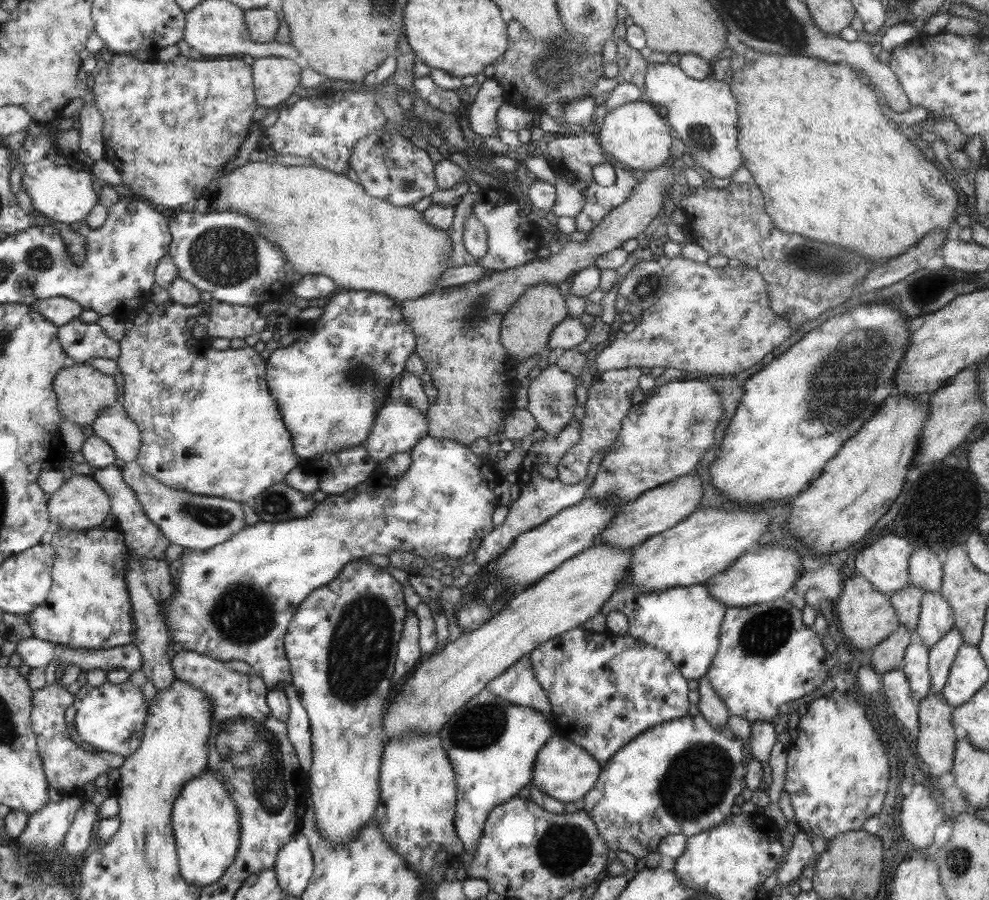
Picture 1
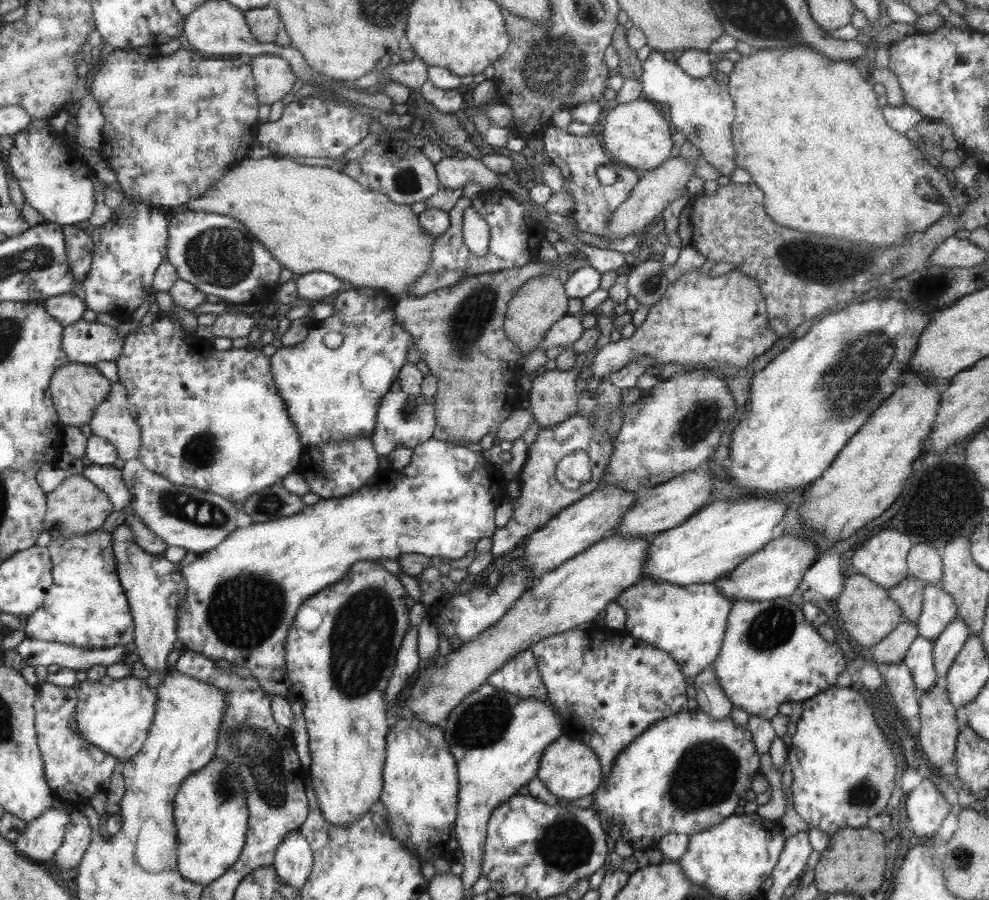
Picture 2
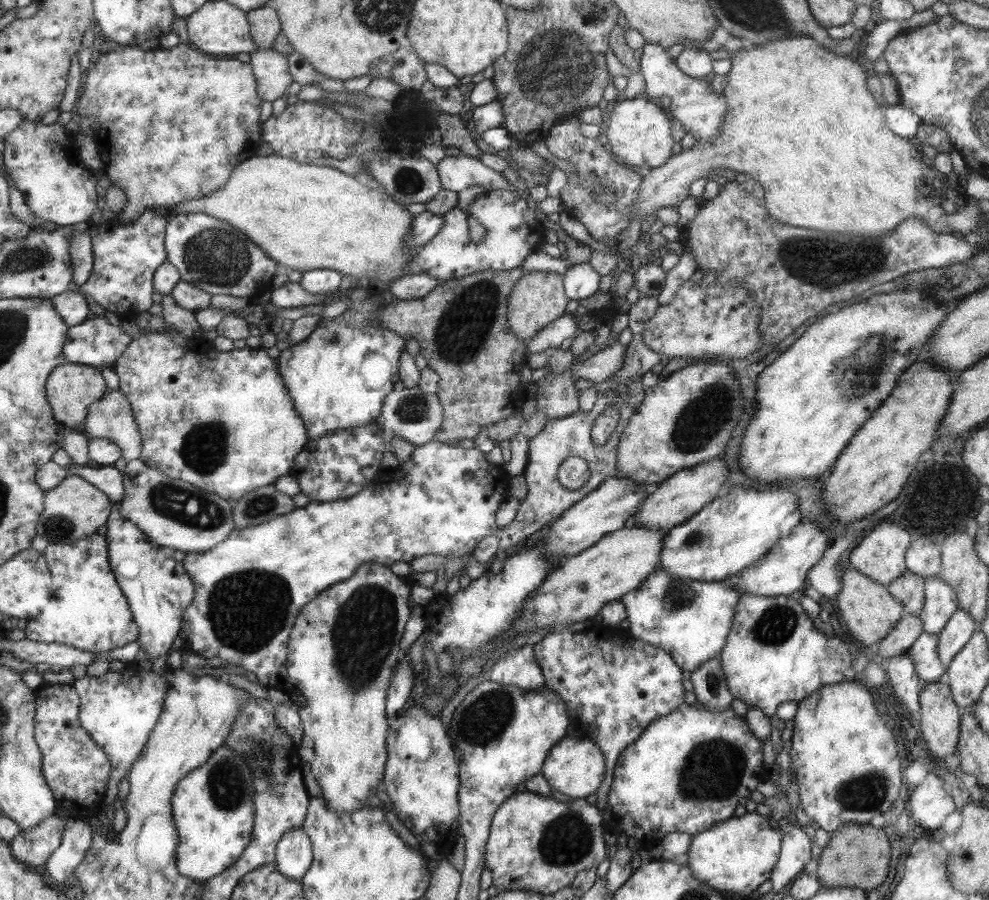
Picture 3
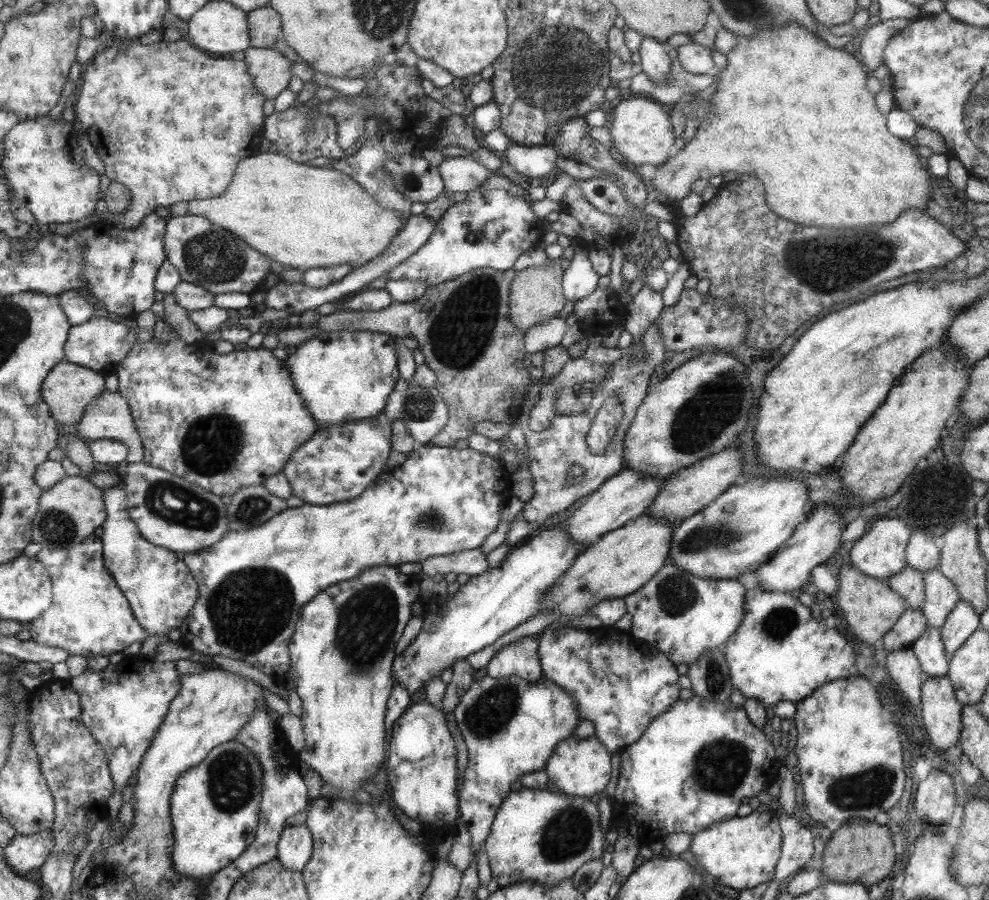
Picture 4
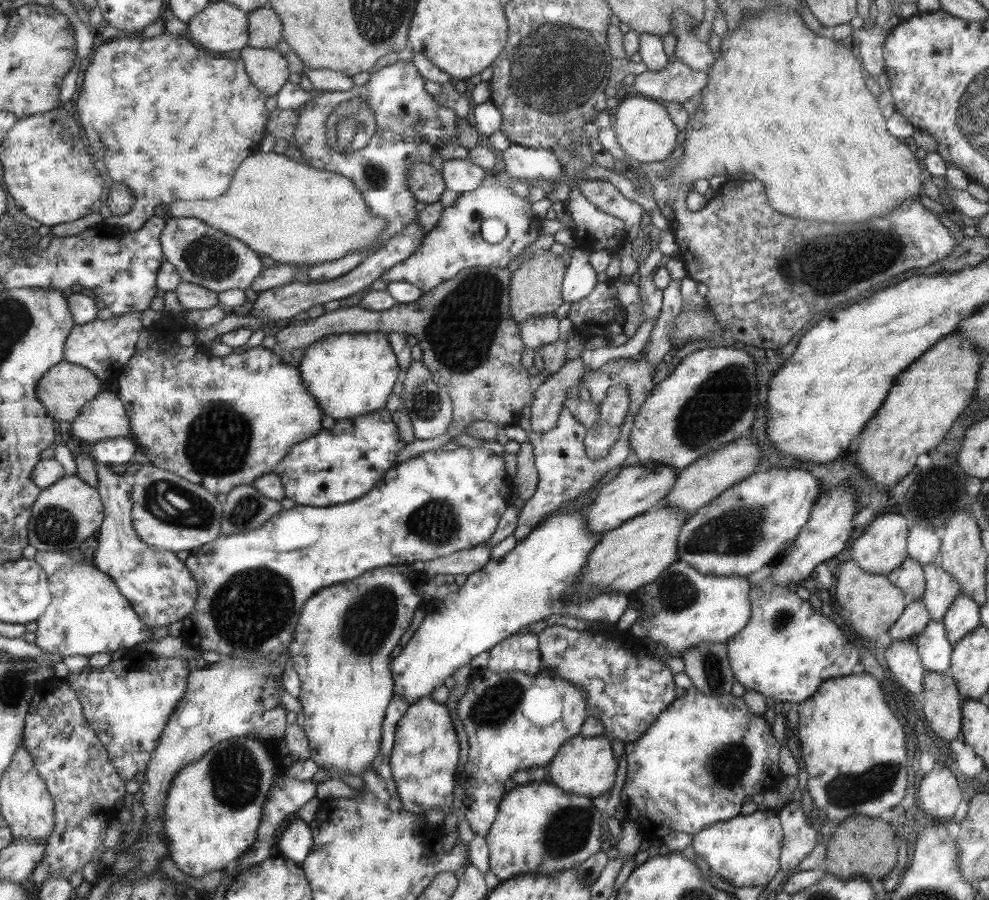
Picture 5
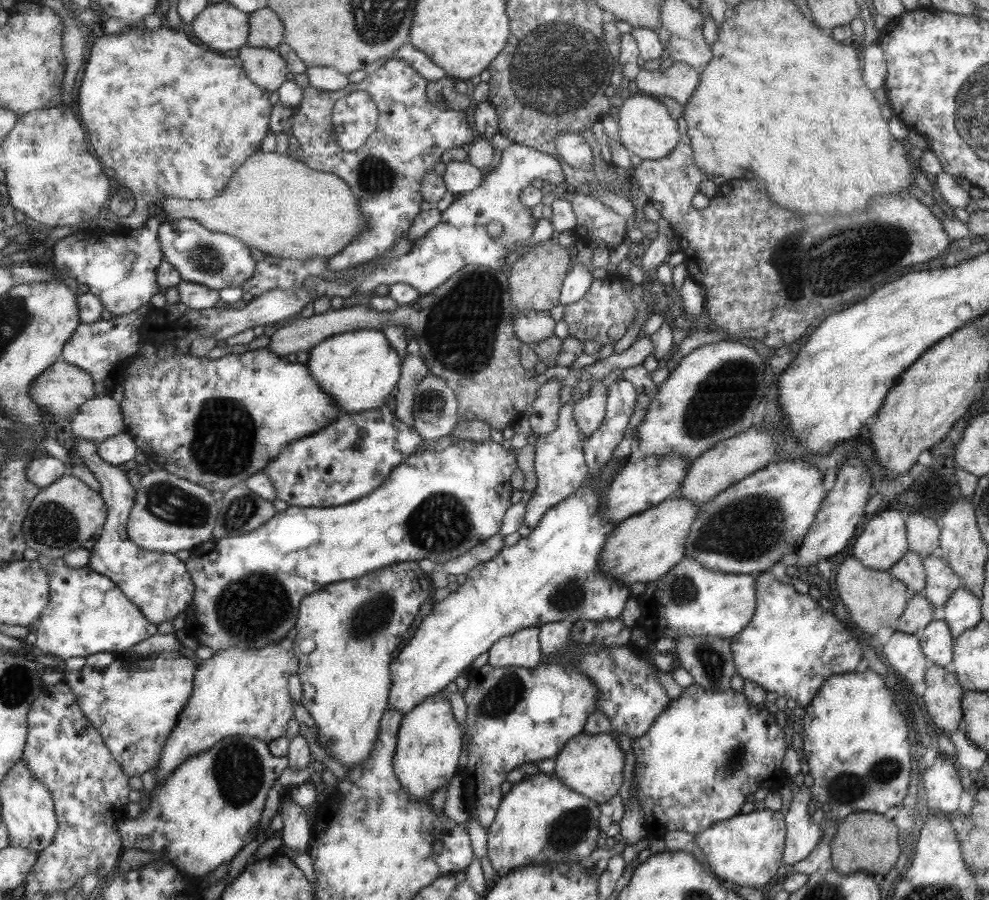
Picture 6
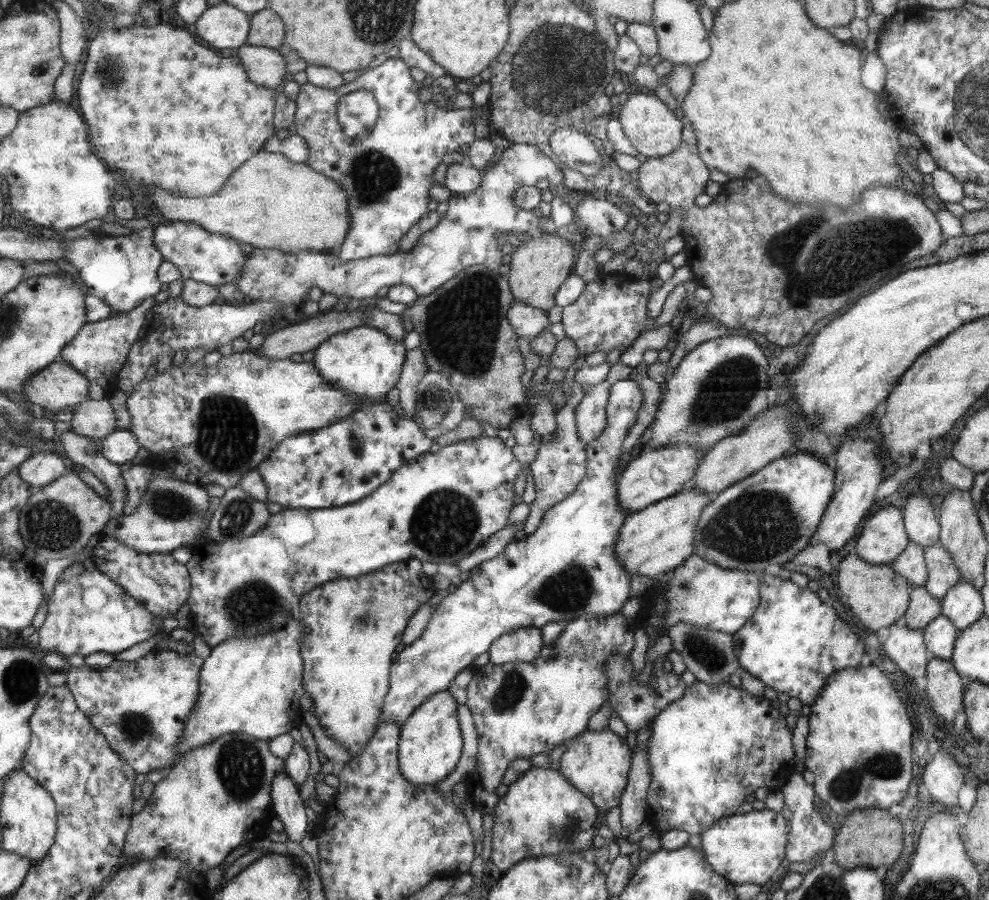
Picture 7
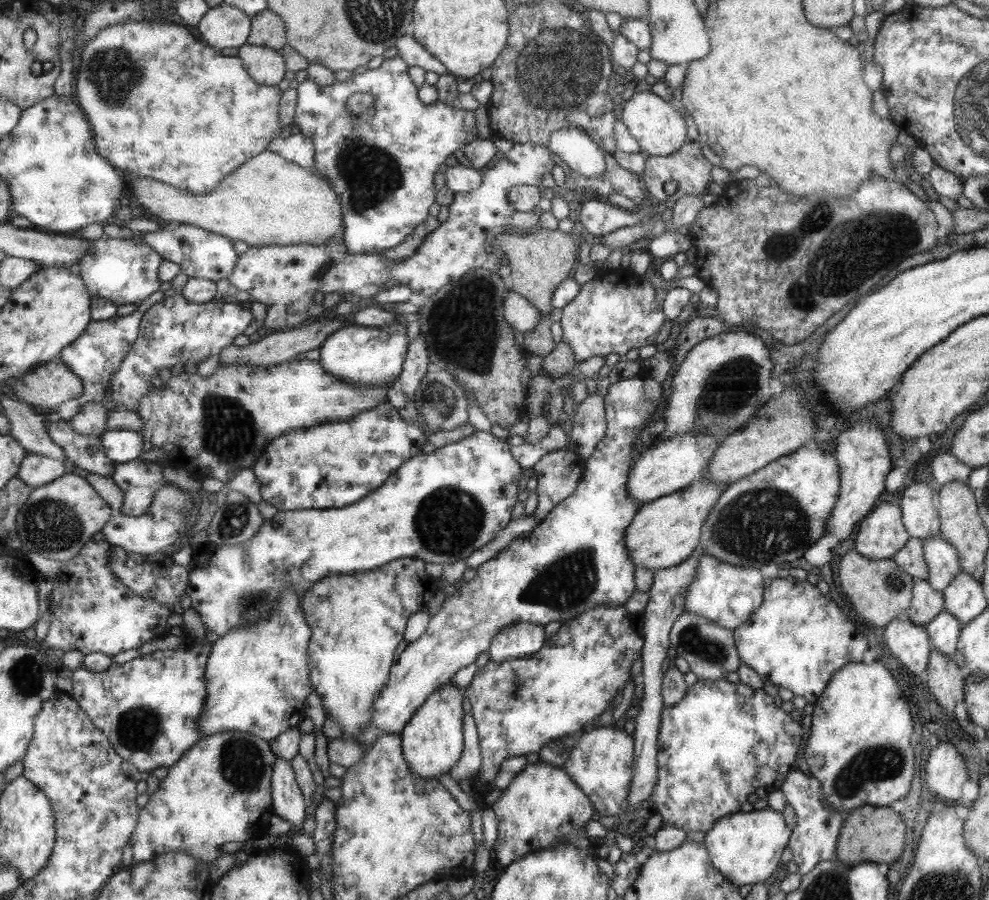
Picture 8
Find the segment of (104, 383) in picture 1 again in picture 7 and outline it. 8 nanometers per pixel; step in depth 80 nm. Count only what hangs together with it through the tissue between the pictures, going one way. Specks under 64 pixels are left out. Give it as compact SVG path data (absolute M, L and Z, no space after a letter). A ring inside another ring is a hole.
M59 355L55 362L43 368L24 384L24 396L30 403L37 403L46 411L58 414L67 407L75 407L90 400L90 380Z

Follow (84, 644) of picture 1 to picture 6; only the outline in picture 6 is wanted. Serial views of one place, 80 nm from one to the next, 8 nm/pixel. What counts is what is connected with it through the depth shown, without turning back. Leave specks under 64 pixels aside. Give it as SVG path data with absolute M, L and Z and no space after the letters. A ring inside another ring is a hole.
M41 554L37 559L43 564L43 568L51 571L51 575L50 603L39 618L37 639L33 649L35 652L53 656L64 663L68 658L88 657L99 653L119 654L150 639L153 634L159 634L159 625L153 624L141 612L141 609L131 602L130 597L122 591L122 588L111 580L111 577L99 574L90 567L89 563L71 568L67 566L62 557L49 558Z

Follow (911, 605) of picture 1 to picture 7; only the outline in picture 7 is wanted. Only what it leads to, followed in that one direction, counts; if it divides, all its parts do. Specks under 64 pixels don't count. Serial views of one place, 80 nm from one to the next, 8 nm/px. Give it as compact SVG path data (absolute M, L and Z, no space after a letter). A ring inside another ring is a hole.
M914 542L907 543L905 550L893 559L891 568L903 575L911 587L924 586L928 570L924 561L924 549Z

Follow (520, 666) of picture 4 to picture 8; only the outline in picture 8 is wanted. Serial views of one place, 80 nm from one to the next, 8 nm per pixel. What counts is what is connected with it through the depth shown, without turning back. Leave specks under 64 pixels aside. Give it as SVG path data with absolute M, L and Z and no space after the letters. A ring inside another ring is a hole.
M517 623L502 628L491 639L491 644L486 650L489 661L510 661L513 659L527 658L535 654L545 644L546 634L543 627L533 623Z

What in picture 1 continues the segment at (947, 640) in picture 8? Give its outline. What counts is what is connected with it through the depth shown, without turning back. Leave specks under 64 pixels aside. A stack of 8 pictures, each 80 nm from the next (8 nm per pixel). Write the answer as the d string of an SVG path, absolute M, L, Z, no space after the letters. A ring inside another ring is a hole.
M914 639L907 645L899 668L905 673L911 696L915 701L930 694L928 648L921 640Z

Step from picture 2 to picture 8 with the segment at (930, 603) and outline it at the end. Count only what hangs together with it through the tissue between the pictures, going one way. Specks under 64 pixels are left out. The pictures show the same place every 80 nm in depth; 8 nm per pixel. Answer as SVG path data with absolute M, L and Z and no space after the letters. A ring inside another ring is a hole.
M939 534L922 541L924 561L928 568L926 581L937 592L943 592L961 570L958 551Z

